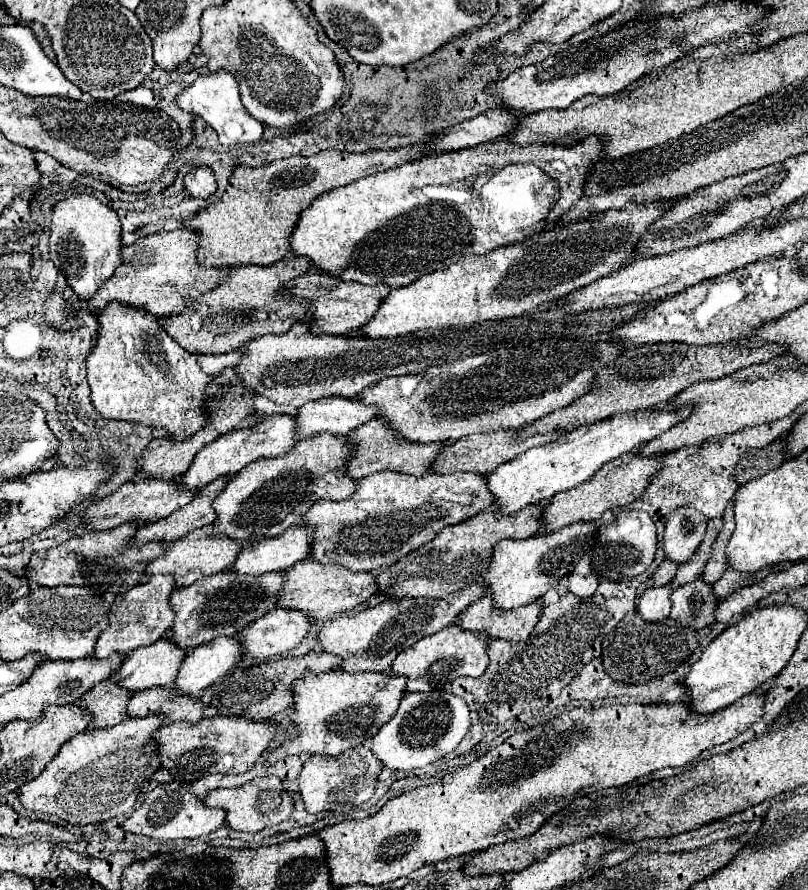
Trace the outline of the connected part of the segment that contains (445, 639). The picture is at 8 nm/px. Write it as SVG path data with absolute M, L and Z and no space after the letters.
M449 625L437 631L437 635L429 635L417 641L413 647L401 651L391 665L391 673L407 677L407 685L405 685L407 693L415 693L415 691L429 693L435 689L443 689L447 683L451 683L461 675L471 675L471 677L483 675L483 671L489 665L485 643L487 643L487 635L461 631L459 627Z

